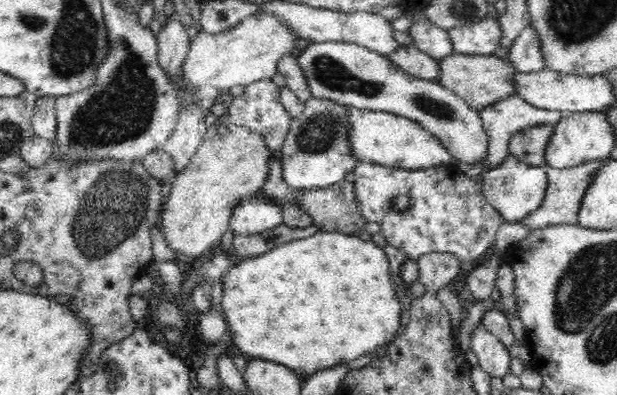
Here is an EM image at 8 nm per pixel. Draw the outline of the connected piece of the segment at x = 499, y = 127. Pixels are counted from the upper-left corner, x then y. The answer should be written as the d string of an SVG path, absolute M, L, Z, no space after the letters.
M516 94L486 106L485 109L479 111L479 117L481 117L483 121L483 126L488 136L487 168L496 167L505 160L505 157L510 153L509 140L511 140L513 134L517 134L521 129L528 126L547 123L555 125L563 115L564 114L559 113L557 110L545 110L533 106Z

